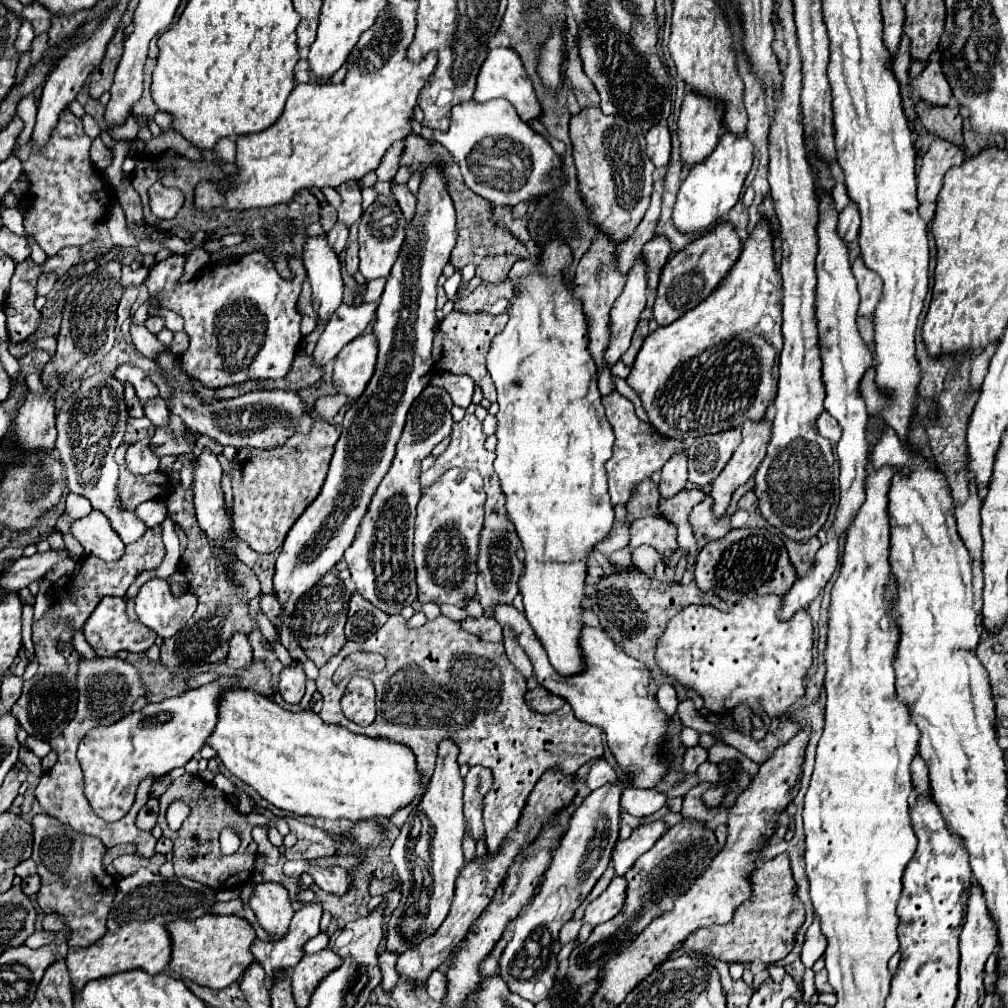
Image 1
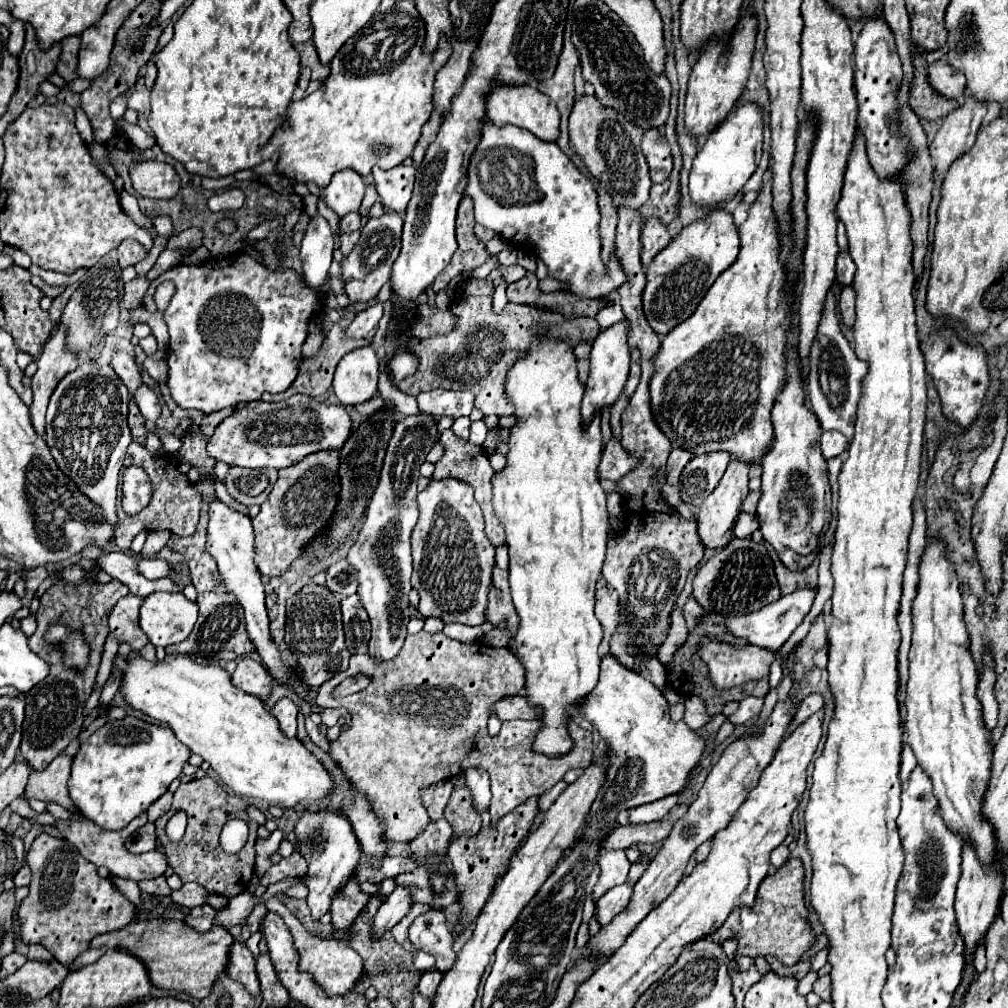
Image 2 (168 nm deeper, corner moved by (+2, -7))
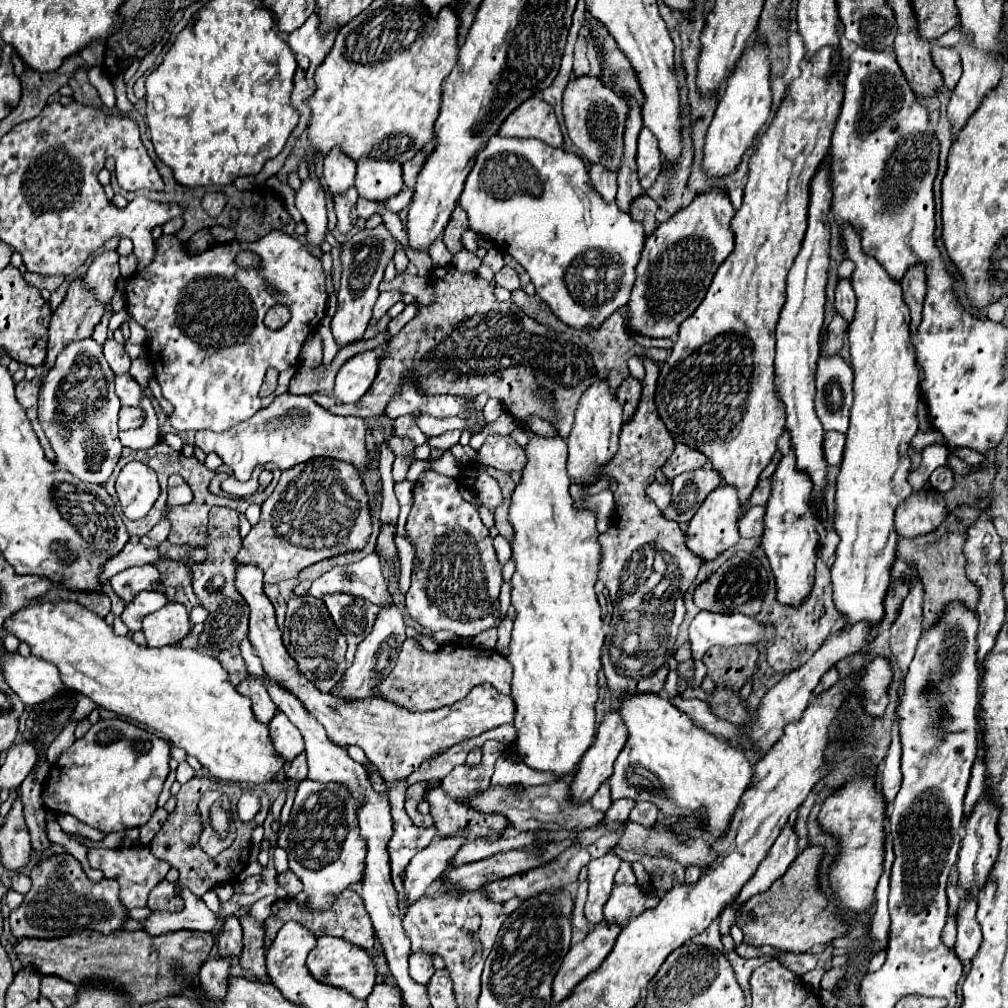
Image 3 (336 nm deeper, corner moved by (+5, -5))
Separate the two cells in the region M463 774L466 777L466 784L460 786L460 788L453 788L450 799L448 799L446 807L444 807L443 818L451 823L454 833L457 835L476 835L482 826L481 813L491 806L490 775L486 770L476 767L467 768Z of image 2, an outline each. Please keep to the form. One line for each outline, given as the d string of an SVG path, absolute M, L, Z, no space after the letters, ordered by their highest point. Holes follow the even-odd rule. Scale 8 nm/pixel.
M467 768L463 773L466 777L465 785L472 793L474 807L478 813L483 813L491 806L491 781L490 775L484 769Z
M466 785L453 788L450 799L444 807L443 818L451 823L457 835L476 835L482 826L478 813L474 807L472 793Z

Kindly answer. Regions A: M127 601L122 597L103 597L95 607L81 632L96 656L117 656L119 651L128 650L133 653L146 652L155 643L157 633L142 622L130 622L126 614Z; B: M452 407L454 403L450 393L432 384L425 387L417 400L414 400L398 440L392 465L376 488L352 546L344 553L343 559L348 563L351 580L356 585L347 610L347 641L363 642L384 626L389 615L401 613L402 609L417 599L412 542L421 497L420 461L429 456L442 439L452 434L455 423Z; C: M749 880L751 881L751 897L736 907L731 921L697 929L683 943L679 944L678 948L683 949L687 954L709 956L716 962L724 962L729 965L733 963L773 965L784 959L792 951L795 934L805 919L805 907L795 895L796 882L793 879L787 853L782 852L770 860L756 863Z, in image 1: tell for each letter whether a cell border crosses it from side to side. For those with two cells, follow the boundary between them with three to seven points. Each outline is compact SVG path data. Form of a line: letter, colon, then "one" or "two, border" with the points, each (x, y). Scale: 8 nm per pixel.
A: one
B: two, border (355, 592), (359, 592), (368, 598), (388, 616)
C: one

